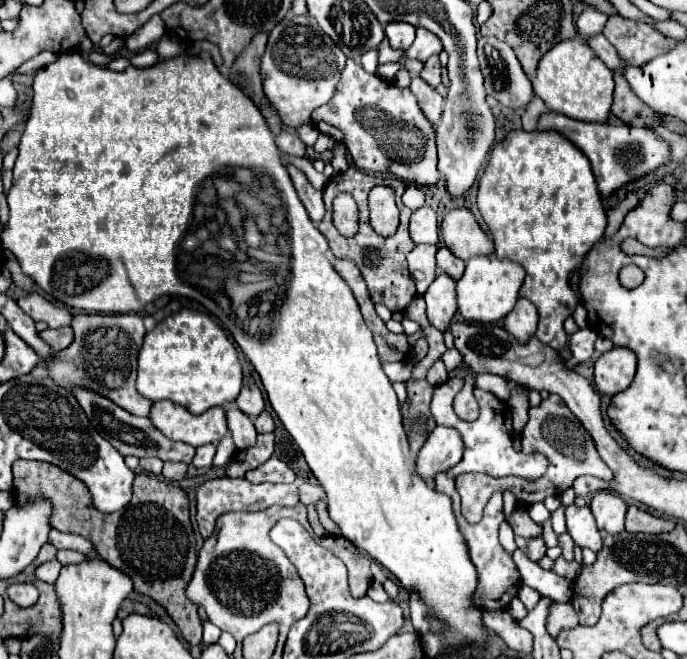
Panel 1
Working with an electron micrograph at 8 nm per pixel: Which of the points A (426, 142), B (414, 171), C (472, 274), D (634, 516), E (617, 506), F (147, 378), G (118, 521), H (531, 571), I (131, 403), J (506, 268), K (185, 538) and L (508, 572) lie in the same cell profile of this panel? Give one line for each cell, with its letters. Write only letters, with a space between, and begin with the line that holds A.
A B
C J
D
E
F
G K
H
I
L

